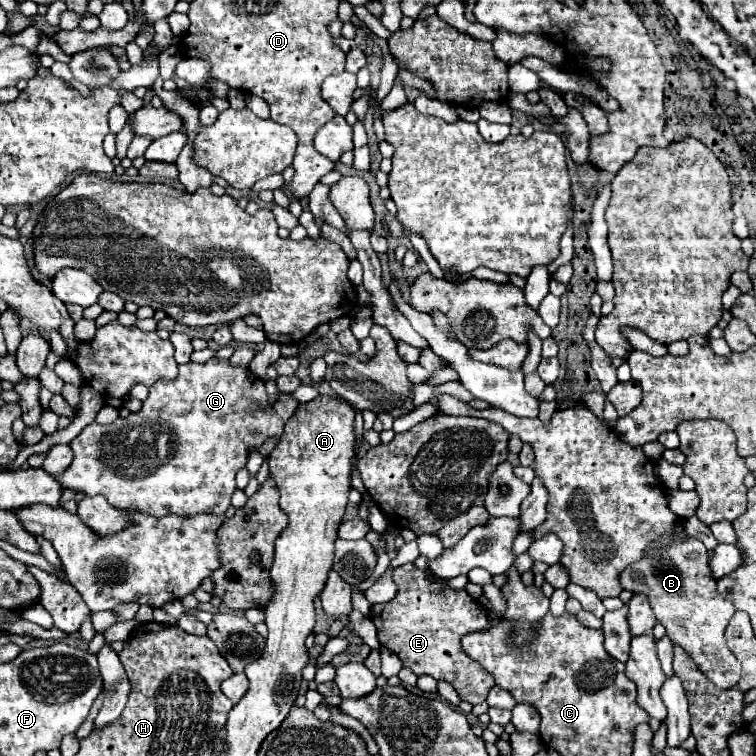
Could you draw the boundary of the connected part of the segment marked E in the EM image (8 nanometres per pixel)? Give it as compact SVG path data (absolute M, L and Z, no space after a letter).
M413 562L393 570L393 582L399 592L395 602L387 606L373 606L371 620L377 626L377 638L381 646L395 652L403 666L417 676L429 674L435 680L449 682L461 700L481 704L489 690L495 686L495 678L461 648L461 638L467 632L485 630L489 626L489 614L483 604L475 602L465 590L453 590L447 584L431 582L429 570L419 570Z

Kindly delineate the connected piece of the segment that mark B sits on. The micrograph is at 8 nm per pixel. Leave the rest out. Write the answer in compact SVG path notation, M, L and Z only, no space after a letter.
M679 520L675 524L675 542L671 546L649 546L647 558L641 558L639 562L635 562L623 570L621 584L629 592L649 594L651 608L655 610L657 620L667 628L667 636L691 656L691 660L697 664L697 668L715 686L731 688L741 678L741 662L735 658L735 654L727 648L727 642L725 642L725 628L727 628L731 616L735 614L735 606L717 592L717 580L713 578L711 568L709 568L707 548L697 538L687 538L687 542L683 542L683 540L679 540L679 534L683 534L683 520Z

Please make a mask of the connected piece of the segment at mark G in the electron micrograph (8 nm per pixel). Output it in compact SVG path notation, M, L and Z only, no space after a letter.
M211 358L209 362L205 364L195 364L195 362L189 362L189 364L181 364L179 366L179 376L177 378L159 378L151 388L149 388L149 396L145 398L143 402L143 408L135 414L129 414L127 418L117 418L113 424L107 424L107 426L101 426L97 422L89 424L73 442L71 442L71 448L75 452L75 458L71 462L71 466L63 472L63 476L57 476L59 482L63 482L65 488L71 488L75 492L85 492L87 496L105 496L107 502L115 508L127 508L127 506L135 506L137 510L143 510L143 512L149 512L151 516L165 516L165 514L199 514L199 512L205 512L205 514L219 514L219 516L225 516L225 510L231 506L231 496L233 492L237 490L235 486L235 474L237 470L245 468L247 464L247 456L251 450L259 450L265 440L269 438L279 438L283 434L283 428L287 424L287 420L295 414L299 402L293 394L283 394L283 392L277 392L275 396L269 396L267 390L265 390L265 384L259 376L255 376L251 370L243 370L243 368L235 368L231 366L229 360L223 360L223 358Z

